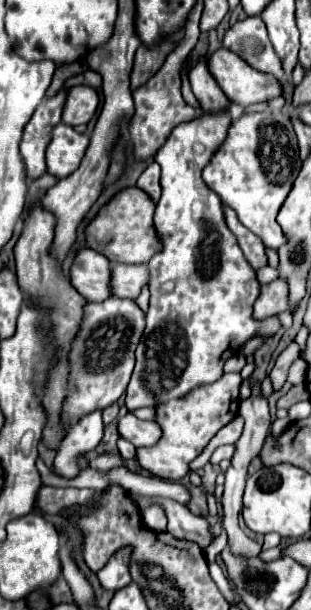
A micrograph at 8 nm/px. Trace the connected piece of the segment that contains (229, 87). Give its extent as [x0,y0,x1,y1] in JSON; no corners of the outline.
[206,46,282,106]

